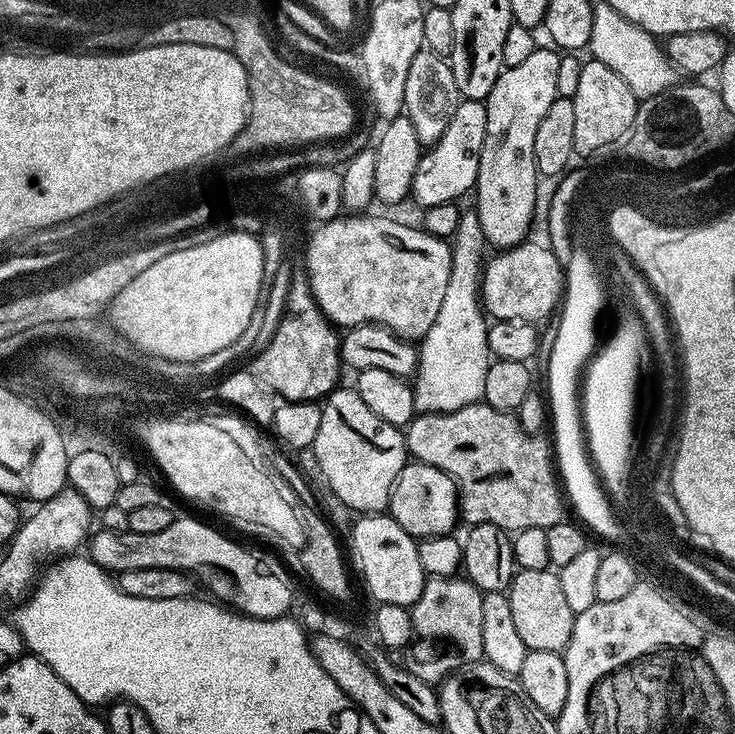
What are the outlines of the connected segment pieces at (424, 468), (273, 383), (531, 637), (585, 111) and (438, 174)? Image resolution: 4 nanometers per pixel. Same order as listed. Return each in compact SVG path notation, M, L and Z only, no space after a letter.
M409 462L402 474L398 474L396 485L392 487L392 497L388 499L387 511L414 538L425 536L446 536L453 531L460 516L460 493L456 484L442 470L429 464Z
M303 267L291 269L292 281L286 294L284 313L280 316L278 326L274 330L274 338L266 346L266 350L255 353L251 357L251 374L281 399L310 400L323 399L341 383L340 358L341 333L336 325L331 324L322 314L318 302L310 288L308 273Z
M519 569L512 578L512 584L506 593L510 602L510 611L514 614L514 623L518 635L530 652L534 650L550 650L563 653L570 642L570 634L574 630L576 613L570 610L562 591L562 582L555 571Z
M588 58L583 61L578 90L574 90L571 98L574 102L574 146L577 153L596 152L607 144L615 145L624 139L634 122L638 97L632 93L630 86L626 86L626 82L622 82L622 78L618 78L618 74L614 74L614 70L610 70L610 66L602 66L602 62L597 60Z
M461 99L458 110L454 110L454 118L450 118L450 126L446 126L446 134L442 134L442 138L438 138L438 142L421 155L418 170L414 170L411 199L416 199L419 207L425 209L459 201L459 196L467 192L469 195L476 186L478 162L485 138L485 101Z

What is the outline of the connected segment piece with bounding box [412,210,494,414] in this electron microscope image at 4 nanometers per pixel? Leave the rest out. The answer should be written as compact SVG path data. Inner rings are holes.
M474 210L461 211L458 230L450 237L452 261L450 282L442 297L442 310L434 318L434 326L418 344L418 359L412 393L417 413L457 412L471 404L483 401L486 390L486 370L492 365L493 355L488 351L489 321L482 311L480 282L485 263L486 241L482 222Z

